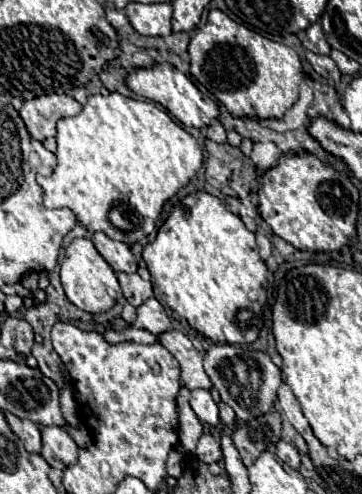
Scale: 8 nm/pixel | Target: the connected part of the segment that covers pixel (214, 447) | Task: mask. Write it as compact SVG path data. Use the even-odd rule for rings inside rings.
M203 434L203 436L199 438L195 456L197 456L201 462L205 462L205 464L219 462L219 460L223 458L223 454L221 454L221 446L219 446L219 442L217 442L211 434Z

